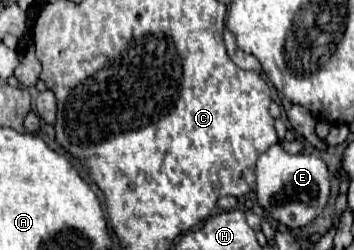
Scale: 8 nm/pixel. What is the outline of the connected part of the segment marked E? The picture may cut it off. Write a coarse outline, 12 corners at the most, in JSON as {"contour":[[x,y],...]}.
{"contour":[[272,145],[260,155],[258,203],[290,229],[322,213],[326,163]]}

